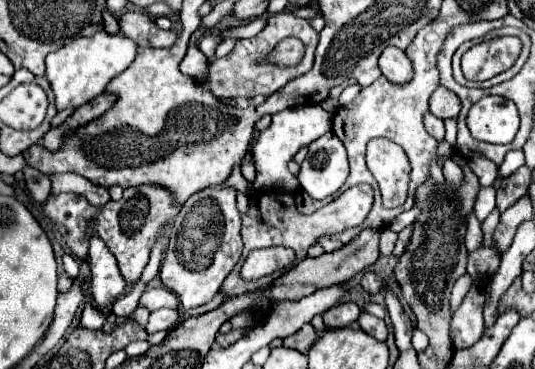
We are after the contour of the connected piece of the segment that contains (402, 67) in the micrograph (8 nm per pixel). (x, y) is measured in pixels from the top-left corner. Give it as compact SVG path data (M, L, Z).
M387 47L379 57L381 73L393 83L407 83L411 79L411 63L407 55L397 47Z

